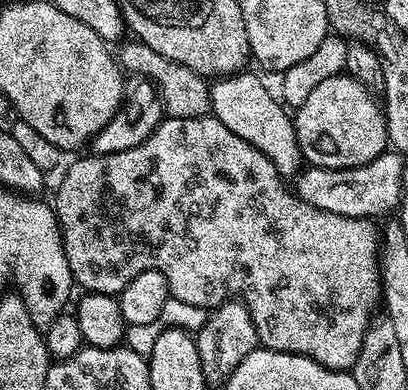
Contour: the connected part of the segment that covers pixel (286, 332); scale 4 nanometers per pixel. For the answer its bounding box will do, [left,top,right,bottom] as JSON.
[53,113,381,371]

